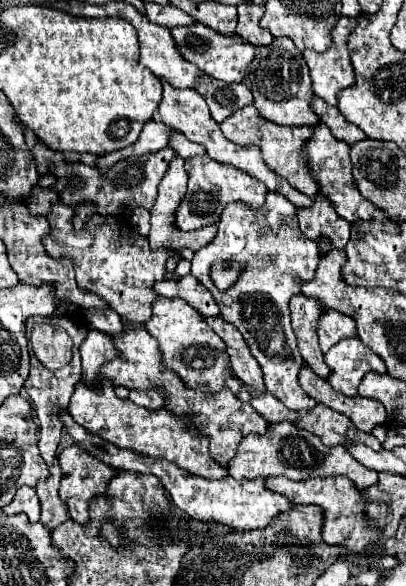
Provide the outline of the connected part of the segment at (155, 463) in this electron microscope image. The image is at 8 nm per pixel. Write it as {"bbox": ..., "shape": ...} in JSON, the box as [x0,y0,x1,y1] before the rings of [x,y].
{"bbox":[61,410,295,530],"shape":[[[61,410],[61,422],[65,424],[67,432],[71,434],[71,438],[81,448],[85,448],[89,454],[93,454],[101,462],[109,464],[111,468],[123,468],[123,470],[137,470],[137,472],[155,474],[161,480],[163,488],[171,494],[171,500],[175,502],[175,506],[179,506],[191,518],[217,520],[221,524],[227,524],[227,526],[239,528],[239,530],[255,530],[255,528],[269,526],[269,522],[277,514],[281,514],[281,510],[289,510],[289,508],[295,506],[283,494],[275,494],[273,490],[269,490],[265,486],[265,478],[253,478],[253,480],[243,478],[241,482],[237,482],[231,476],[225,476],[221,480],[197,478],[197,476],[181,470],[179,466],[173,466],[171,462],[165,462],[163,458],[149,458],[145,454],[137,454],[135,450],[121,450],[121,448],[113,446],[111,442],[105,442],[103,438],[97,438],[95,434],[89,434],[87,430],[81,430],[81,426],[77,426],[77,422],[73,422],[73,418],[67,414],[67,410]]]}

